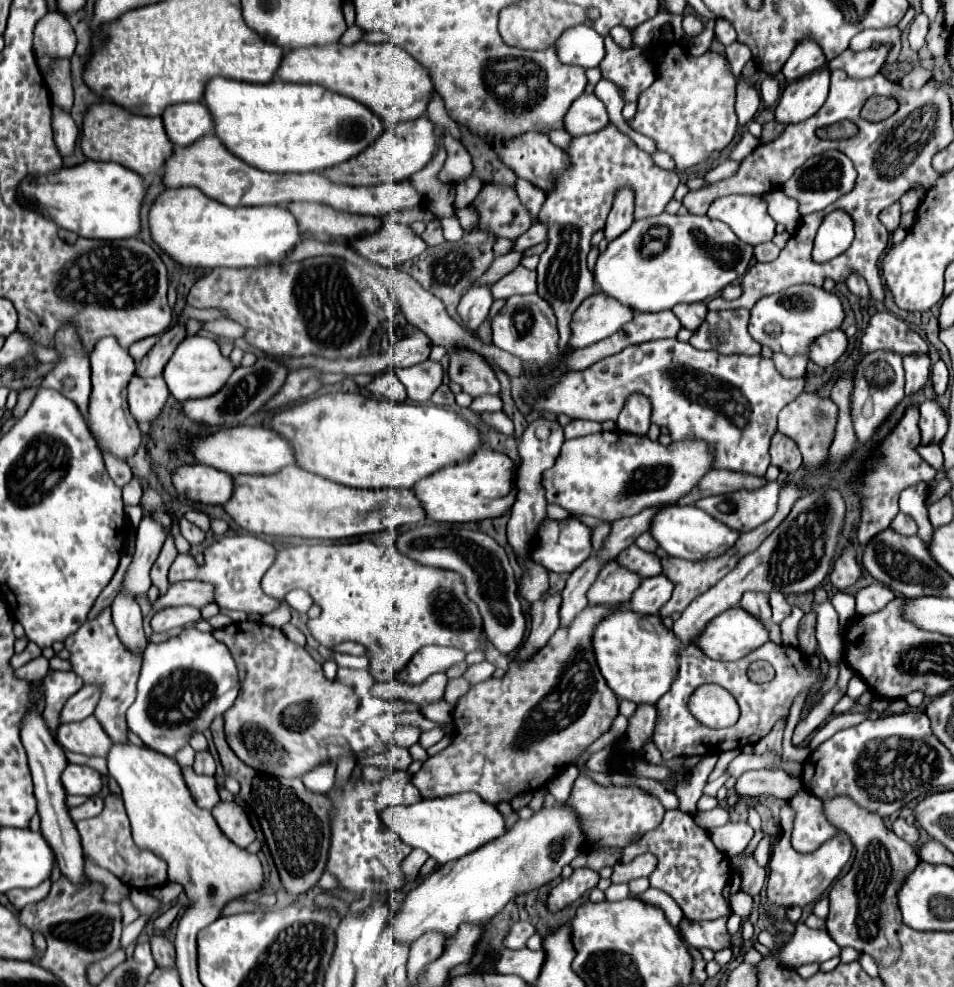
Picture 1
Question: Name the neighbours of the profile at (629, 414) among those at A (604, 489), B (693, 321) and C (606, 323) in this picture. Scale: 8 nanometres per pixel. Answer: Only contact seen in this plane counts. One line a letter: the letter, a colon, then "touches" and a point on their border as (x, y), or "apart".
A: touches (631, 433)
B: apart
C: apart

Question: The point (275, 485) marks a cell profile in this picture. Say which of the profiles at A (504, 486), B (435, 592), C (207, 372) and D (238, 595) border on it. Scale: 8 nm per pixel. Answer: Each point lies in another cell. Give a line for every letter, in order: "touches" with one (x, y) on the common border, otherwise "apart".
A: touches (422, 504)
B: touches (339, 540)
C: apart
D: touches (255, 533)

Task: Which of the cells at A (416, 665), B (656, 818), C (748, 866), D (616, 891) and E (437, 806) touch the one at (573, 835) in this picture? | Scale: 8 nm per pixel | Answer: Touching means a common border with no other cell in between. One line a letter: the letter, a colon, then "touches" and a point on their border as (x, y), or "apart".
A: apart
B: touches (576, 822)
C: apart
D: apart
E: touches (475, 851)

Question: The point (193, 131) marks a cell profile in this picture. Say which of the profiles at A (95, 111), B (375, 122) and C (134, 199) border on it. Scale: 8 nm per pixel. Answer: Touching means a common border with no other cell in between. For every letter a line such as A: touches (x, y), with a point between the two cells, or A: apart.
A: touches (166, 132)
B: touches (212, 113)
C: apart

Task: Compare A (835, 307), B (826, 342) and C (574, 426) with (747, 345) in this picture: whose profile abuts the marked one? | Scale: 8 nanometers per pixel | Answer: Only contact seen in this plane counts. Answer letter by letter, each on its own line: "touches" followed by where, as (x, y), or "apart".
A: touches (749, 331)
B: apart
C: apart

